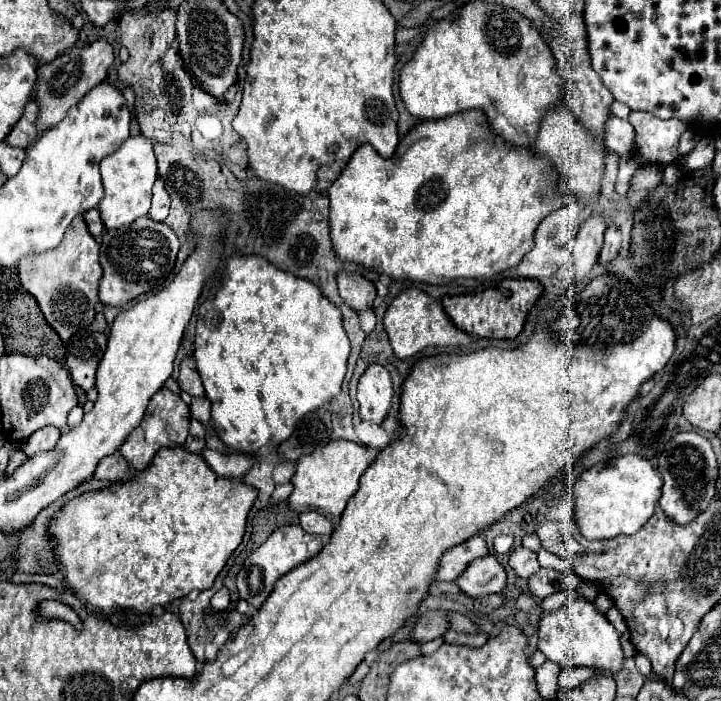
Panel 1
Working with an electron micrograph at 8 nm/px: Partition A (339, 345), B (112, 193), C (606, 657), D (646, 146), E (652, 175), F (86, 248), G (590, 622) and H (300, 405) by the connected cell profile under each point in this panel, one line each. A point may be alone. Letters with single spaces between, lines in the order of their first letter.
A H
B
C G
D
E
F

